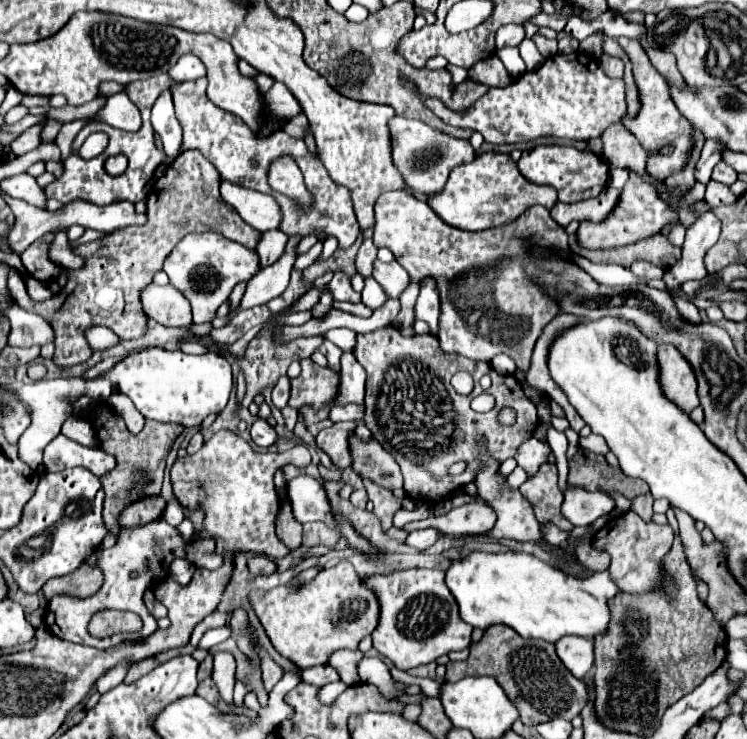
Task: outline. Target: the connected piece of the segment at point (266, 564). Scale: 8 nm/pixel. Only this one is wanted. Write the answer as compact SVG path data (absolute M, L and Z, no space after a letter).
M252 556L248 560L248 570L250 570L252 576L272 574L272 572L276 572L276 564L270 558L266 558L266 556Z

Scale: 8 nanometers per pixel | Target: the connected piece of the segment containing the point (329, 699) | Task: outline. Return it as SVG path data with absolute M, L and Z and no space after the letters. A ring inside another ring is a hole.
M338 680L338 682L330 682L330 684L326 684L326 686L322 686L322 690L320 690L320 700L324 702L324 704L332 704L342 692L344 692L348 688L342 680Z

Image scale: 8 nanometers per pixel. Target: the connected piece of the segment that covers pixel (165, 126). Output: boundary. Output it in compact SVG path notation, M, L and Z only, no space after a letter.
M162 92L162 96L156 100L152 108L152 126L158 132L164 150L168 154L176 154L180 144L182 144L182 128L174 116L174 106L172 106L172 96L170 92Z

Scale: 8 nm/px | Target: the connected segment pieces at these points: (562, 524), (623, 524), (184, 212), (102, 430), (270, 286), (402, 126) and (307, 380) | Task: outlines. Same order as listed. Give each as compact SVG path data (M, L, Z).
M554 464L540 466L540 476L526 480L520 490L534 506L534 512L542 524L554 524L564 532L570 532L574 528L560 512L564 496L558 488L558 472Z
M630 510L618 518L612 518L600 532L596 532L592 538L592 544L598 550L606 550L610 554L612 562L610 562L608 572L622 592L644 594L644 592L664 586L666 580L662 578L660 564L662 564L662 558L668 554L672 540L674 540L674 534L672 534L670 524L658 526L654 522L644 522L638 514Z
M198 150L180 154L168 168L164 180L156 182L150 196L154 198L148 198L148 222L144 226L122 228L112 232L104 240L74 246L74 252L86 258L86 266L82 270L66 270L68 284L54 298L34 302L28 296L18 270L10 270L8 290L10 294L14 294L18 306L26 312L42 316L54 330L54 364L74 366L86 362L92 356L92 350L84 338L84 330L88 326L106 326L122 338L142 336L146 328L146 314L142 314L138 294L142 286L148 286L152 282L152 276L162 268L166 256L188 232L206 232L212 228L226 238L254 250L254 228L246 226L246 222L238 218L236 210L232 210L230 204L222 202L220 174L214 170L214 166L210 166L210 162L206 162L202 154L198 154Z
M96 402L86 414L88 420L92 420L96 436L100 440L100 450L104 450L106 454L112 454L116 458L116 466L114 470L110 470L108 474L100 476L102 488L106 492L104 498L104 522L110 534L120 536L120 524L118 518L122 514L122 510L130 504L134 504L140 498L148 498L148 496L158 496L160 488L162 488L162 476L164 476L164 466L166 466L166 456L176 440L176 436L182 434L184 426L178 424L162 424L156 420L146 420L146 426L142 428L140 434L130 434L124 420L114 412L114 408L108 402Z
M288 236L284 254L272 266L260 270L254 278L250 278L242 300L240 300L238 308L228 316L228 322L238 312L242 312L246 308L252 308L252 306L258 306L258 304L266 304L266 302L270 302L272 298L280 296L286 290L292 266L296 262L296 246L298 246L300 240L302 240L300 236Z
M394 116L390 120L390 142L392 142L392 160L398 172L402 174L402 180L406 186L412 186L420 190L422 194L438 194L442 186L446 184L446 178L454 166L472 162L476 156L476 150L470 146L468 140L454 138L438 128L428 126L422 120L414 118L404 118L404 116Z
M306 358L302 360L302 374L298 378L292 378L290 384L292 394L288 404L292 408L320 408L324 404L332 404L330 398L334 398L334 390L338 390L338 372L318 366L310 358Z

